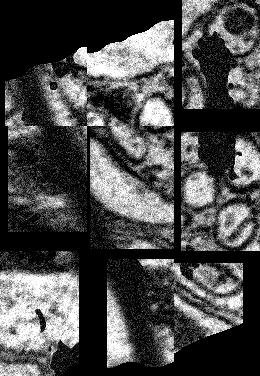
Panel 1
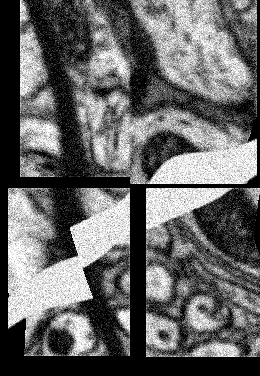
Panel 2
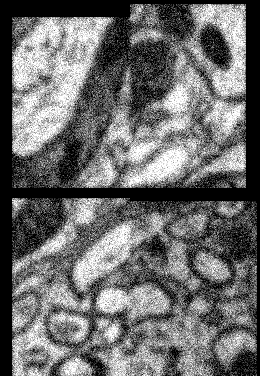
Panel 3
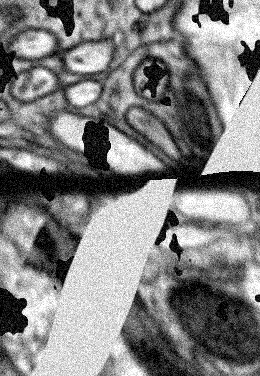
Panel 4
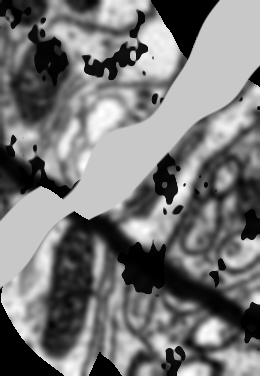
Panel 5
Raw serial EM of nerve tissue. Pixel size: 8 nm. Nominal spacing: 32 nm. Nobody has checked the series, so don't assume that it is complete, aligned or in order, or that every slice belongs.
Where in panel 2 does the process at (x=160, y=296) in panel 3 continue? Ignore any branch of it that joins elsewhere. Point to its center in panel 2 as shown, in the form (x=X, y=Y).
(x=155, y=331)

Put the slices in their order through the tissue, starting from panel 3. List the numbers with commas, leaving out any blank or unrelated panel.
3, 4, 1, 5, 2

